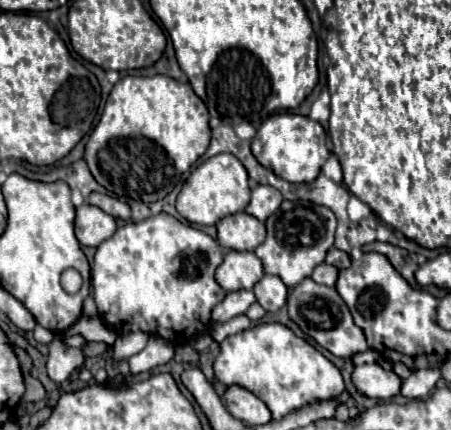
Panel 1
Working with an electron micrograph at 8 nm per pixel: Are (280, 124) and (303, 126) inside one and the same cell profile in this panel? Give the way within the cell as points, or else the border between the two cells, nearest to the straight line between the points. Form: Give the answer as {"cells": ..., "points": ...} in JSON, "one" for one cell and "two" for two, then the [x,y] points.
{"cells":"one","points":[[294,123]]}

